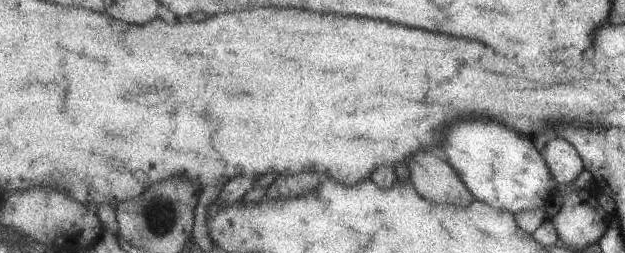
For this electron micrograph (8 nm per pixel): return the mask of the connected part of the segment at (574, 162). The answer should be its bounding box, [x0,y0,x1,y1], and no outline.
[542,138,586,187]

